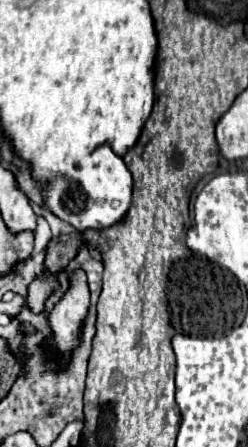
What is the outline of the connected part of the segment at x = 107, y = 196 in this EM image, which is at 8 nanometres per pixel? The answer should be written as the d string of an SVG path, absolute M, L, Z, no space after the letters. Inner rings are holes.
M110 146L96 148L90 158L68 180L56 180L44 186L44 202L64 222L72 224L78 232L96 228L104 230L124 218L132 202L132 176L120 156Z

